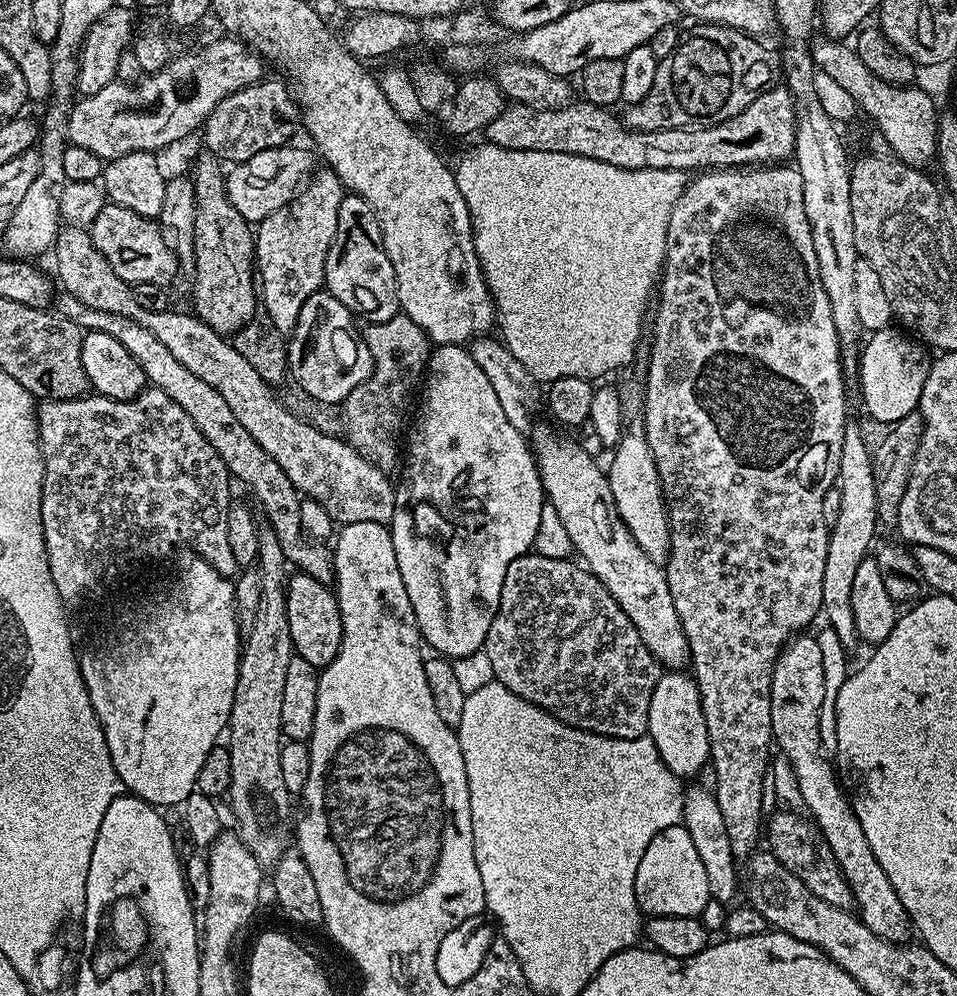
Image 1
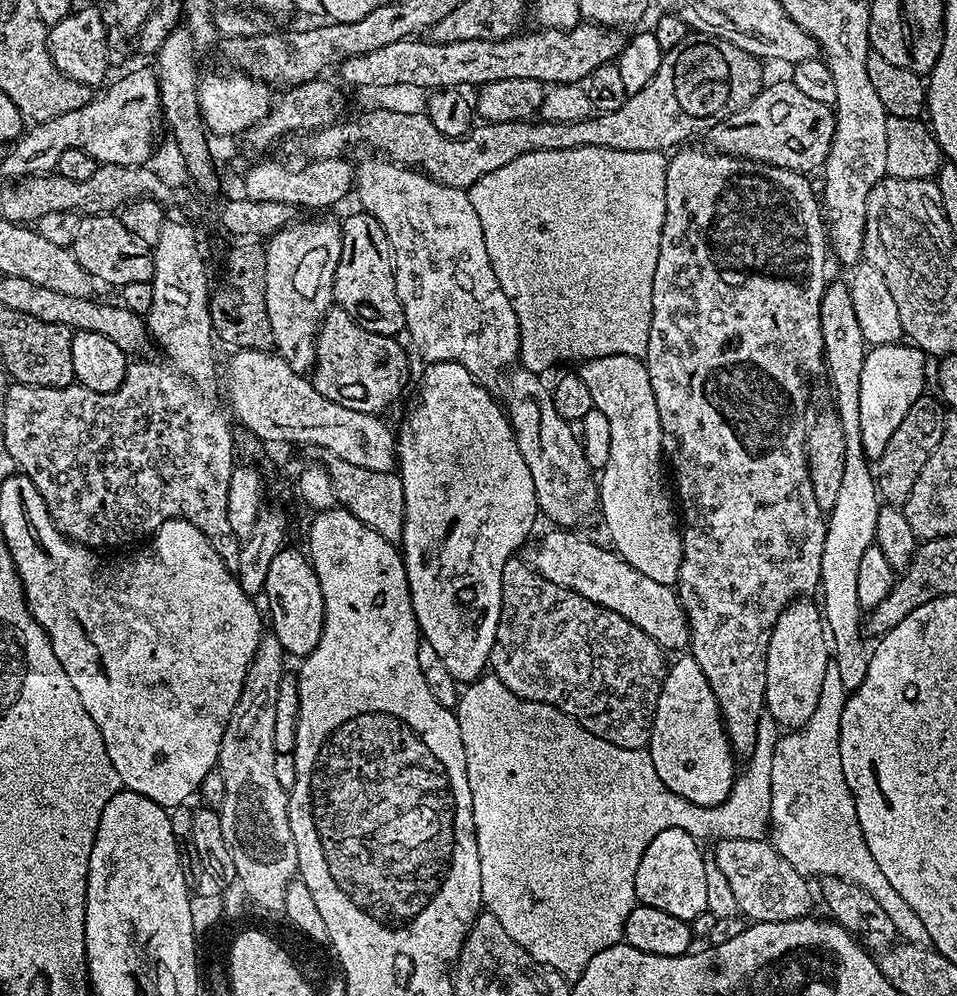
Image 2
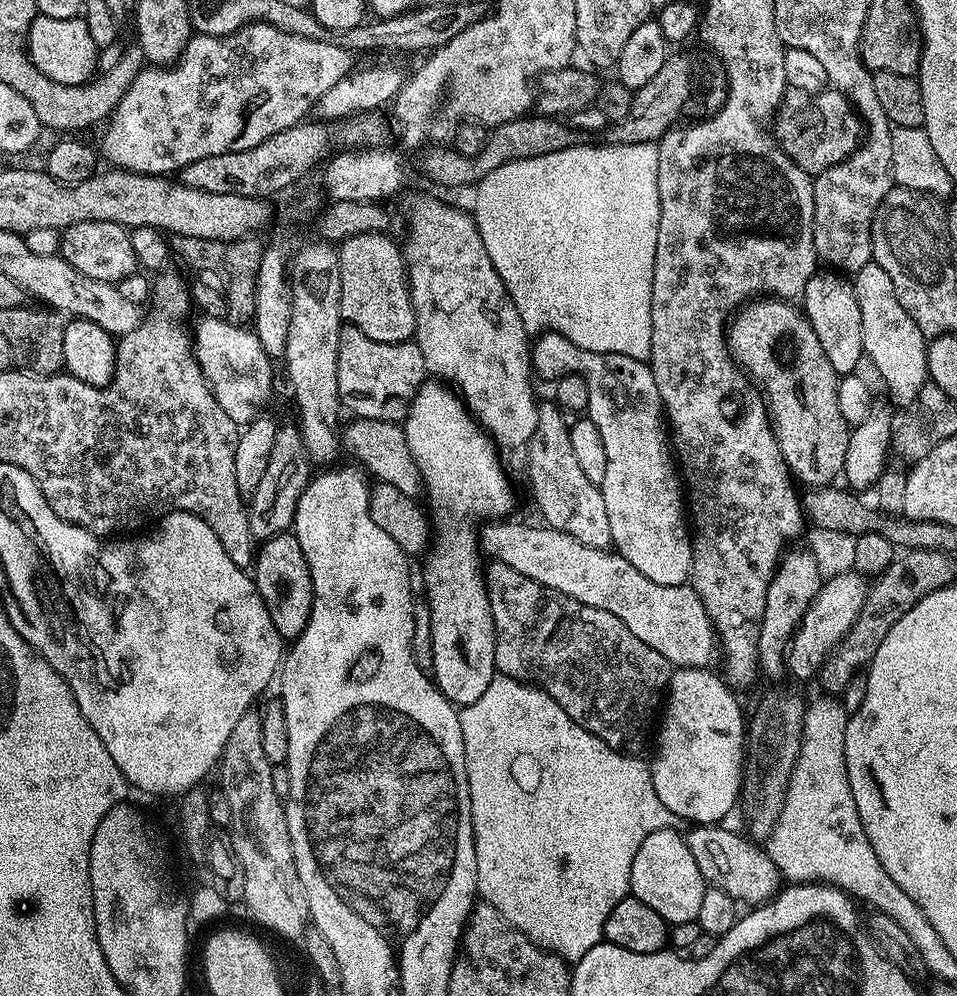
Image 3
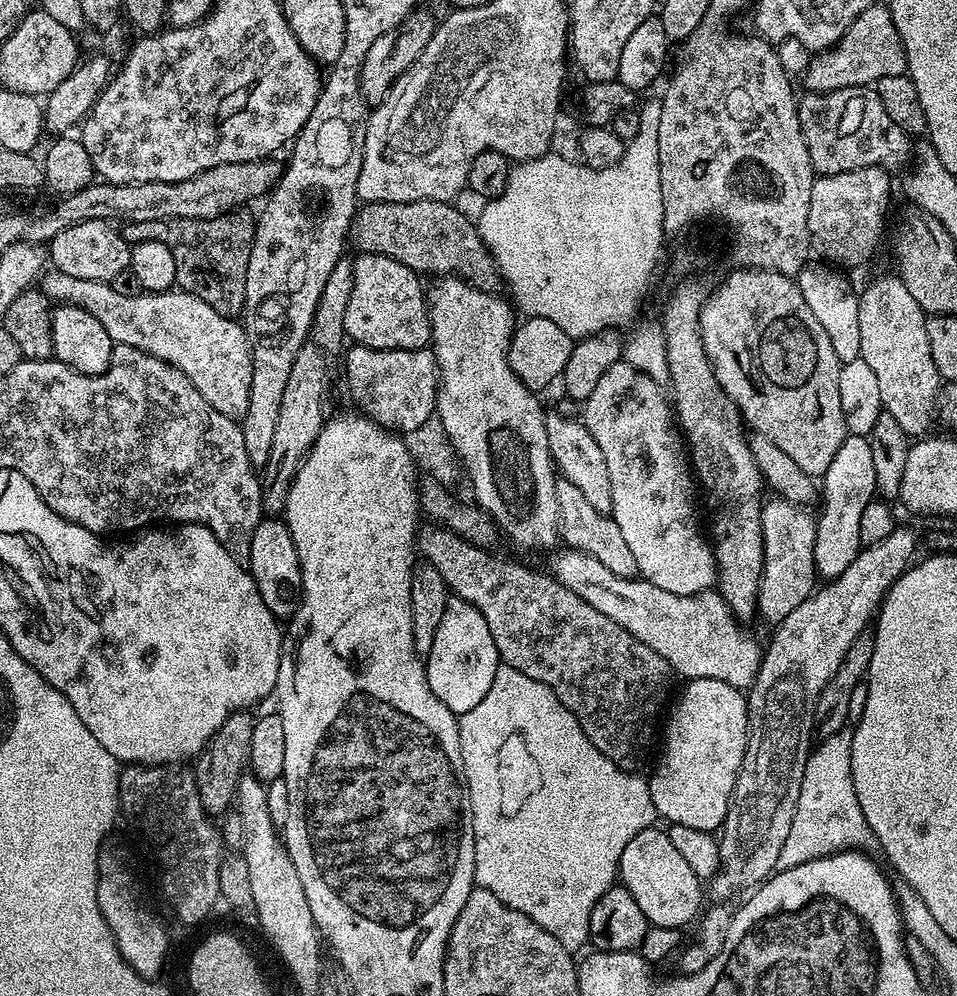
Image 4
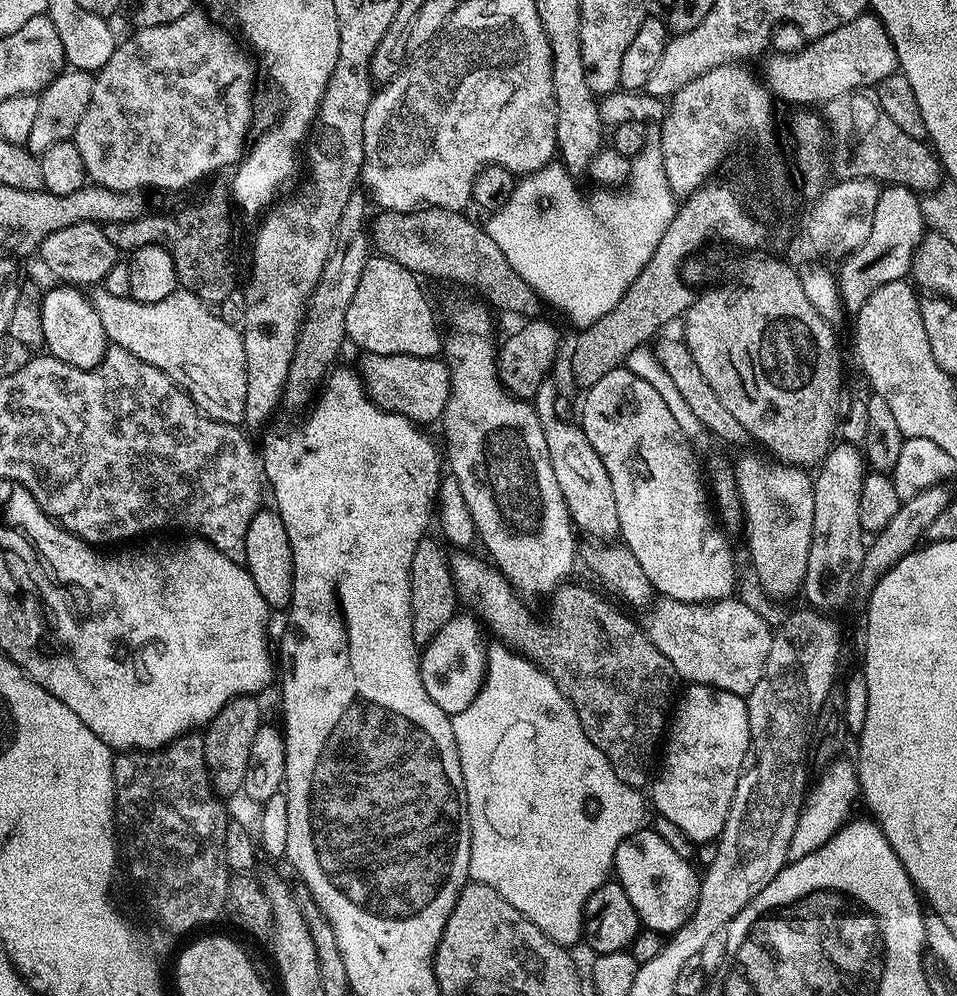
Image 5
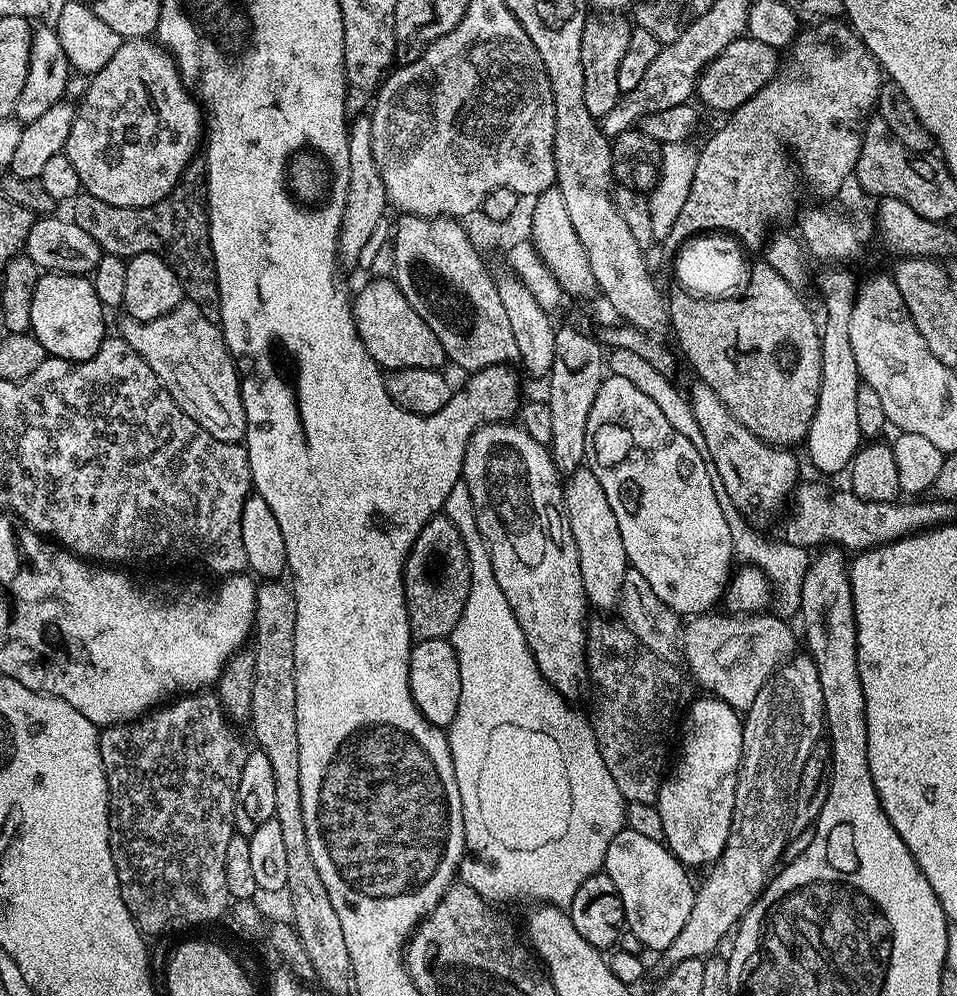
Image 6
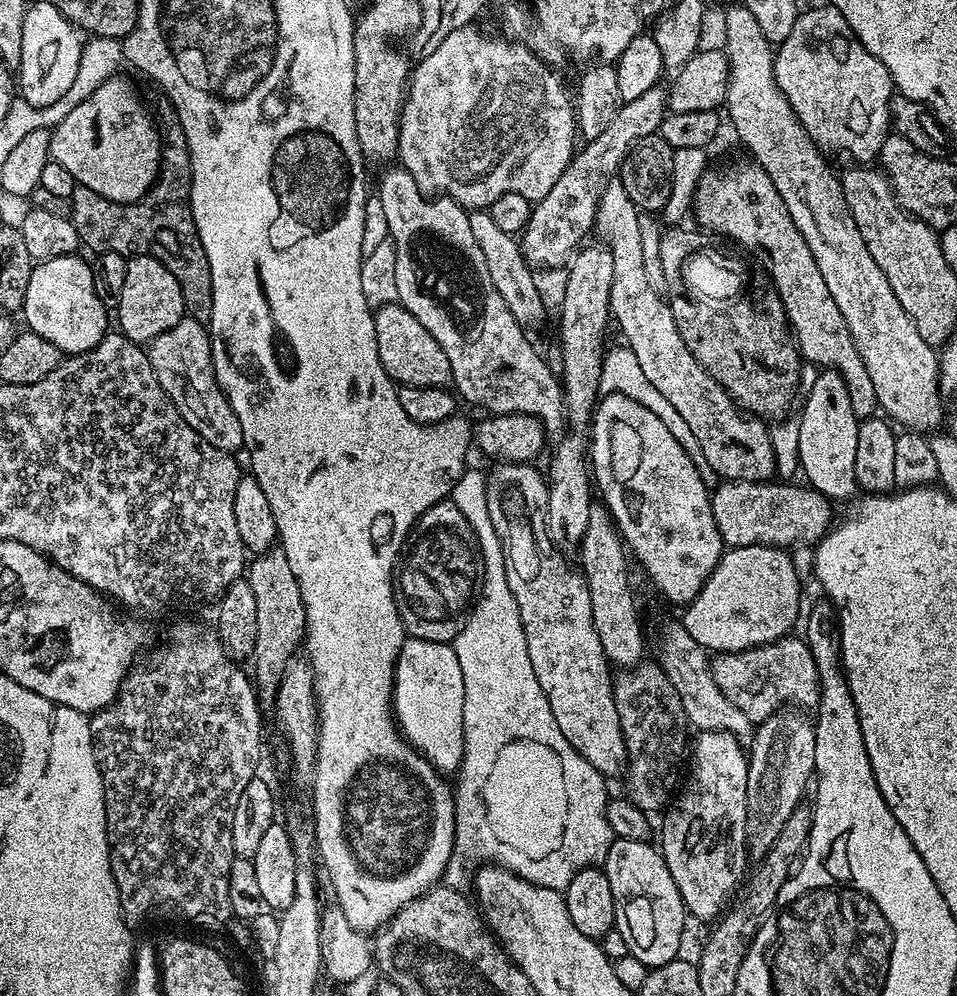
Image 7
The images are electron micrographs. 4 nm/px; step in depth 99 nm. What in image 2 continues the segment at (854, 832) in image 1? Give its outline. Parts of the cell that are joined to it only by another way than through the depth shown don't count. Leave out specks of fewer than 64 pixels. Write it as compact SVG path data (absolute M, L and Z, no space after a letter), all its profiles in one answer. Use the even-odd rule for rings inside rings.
M801 598L787 604L772 627L766 650L764 706L781 729L795 730L810 722L810 714L818 706L818 694L822 694L822 678L826 678L829 662L830 640L817 601Z

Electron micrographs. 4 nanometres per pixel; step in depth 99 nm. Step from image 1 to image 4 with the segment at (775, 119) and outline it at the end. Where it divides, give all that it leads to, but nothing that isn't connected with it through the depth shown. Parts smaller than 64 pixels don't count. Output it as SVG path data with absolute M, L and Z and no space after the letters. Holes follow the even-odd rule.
M875 87L839 88L833 92L805 91L803 95L798 100L800 125L816 176L833 176L863 168L895 170L899 164L909 163L914 152L913 141L891 120L890 114L886 114L882 98L878 98Z

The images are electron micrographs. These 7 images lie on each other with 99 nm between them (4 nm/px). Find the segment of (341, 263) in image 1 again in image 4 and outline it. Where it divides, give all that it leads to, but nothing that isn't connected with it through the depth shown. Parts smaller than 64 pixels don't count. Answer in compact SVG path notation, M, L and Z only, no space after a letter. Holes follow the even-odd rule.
M361 252L352 260L354 274L350 302L346 302L344 335L352 344L370 346L378 350L418 350L428 348L432 343L432 323L428 317L428 302L425 285L420 285L421 277L402 262L382 254Z

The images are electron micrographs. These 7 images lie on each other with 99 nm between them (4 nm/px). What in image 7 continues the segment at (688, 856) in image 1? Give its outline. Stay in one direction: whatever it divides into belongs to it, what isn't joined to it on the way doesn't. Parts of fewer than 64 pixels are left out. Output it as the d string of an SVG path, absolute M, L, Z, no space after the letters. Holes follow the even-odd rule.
M616 838L608 847L602 867L610 882L610 894L614 894L614 914L616 915L614 926L626 941L628 955L638 958L638 962L648 970L665 966L677 959L681 955L680 939L684 936L686 909L682 902L682 894L678 894L678 886L674 886L674 878L670 878L670 870L666 866L661 849L649 841L628 841Z

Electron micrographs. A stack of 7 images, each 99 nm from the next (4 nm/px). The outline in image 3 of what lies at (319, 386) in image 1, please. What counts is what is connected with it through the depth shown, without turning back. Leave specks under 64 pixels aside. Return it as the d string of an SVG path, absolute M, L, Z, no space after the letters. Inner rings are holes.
M341 327L338 346L338 394L341 405L361 420L385 420L391 424L402 422L408 408L424 384L426 373L422 350L415 342L387 344L366 338L362 330Z

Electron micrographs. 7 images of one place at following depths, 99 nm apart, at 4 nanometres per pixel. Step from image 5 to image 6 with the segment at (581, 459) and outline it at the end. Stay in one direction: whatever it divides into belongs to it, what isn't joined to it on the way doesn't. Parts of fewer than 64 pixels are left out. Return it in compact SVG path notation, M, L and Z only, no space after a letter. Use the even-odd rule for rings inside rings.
M587 466L571 473L563 489L562 511L567 531L574 538L574 546L578 550L584 594L593 609L615 609L620 602L622 578L626 578L630 565L626 558L626 546L622 546L622 534L618 534L618 518L614 518L614 510L610 510L606 490L602 490L598 478L594 478L592 469Z

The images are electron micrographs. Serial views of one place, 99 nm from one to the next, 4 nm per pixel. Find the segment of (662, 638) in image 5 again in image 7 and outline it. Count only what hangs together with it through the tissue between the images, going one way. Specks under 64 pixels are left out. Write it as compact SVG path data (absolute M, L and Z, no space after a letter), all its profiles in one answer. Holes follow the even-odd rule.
M787 634L770 643L748 648L741 652L722 652L711 657L710 663L714 682L718 682L718 690L746 714L746 718L753 722L759 722L781 711L793 700L793 705L804 710L815 709L820 701L820 679L818 678L818 666L814 666L814 654L810 654L807 643L799 635Z

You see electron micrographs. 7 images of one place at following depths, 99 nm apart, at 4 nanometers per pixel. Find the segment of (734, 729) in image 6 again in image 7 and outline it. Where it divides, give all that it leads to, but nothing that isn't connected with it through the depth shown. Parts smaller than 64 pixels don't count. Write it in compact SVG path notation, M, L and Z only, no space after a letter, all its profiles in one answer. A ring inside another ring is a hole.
M700 732L697 737L690 748L686 779L670 807L663 813L664 825L658 828L658 832L661 832L660 849L664 861L670 870L670 878L674 878L674 886L678 886L678 894L682 894L687 915L712 922L725 911L738 885L745 879L746 869L749 867L750 853L746 832L748 758L745 749L740 749L741 741L728 732Z

